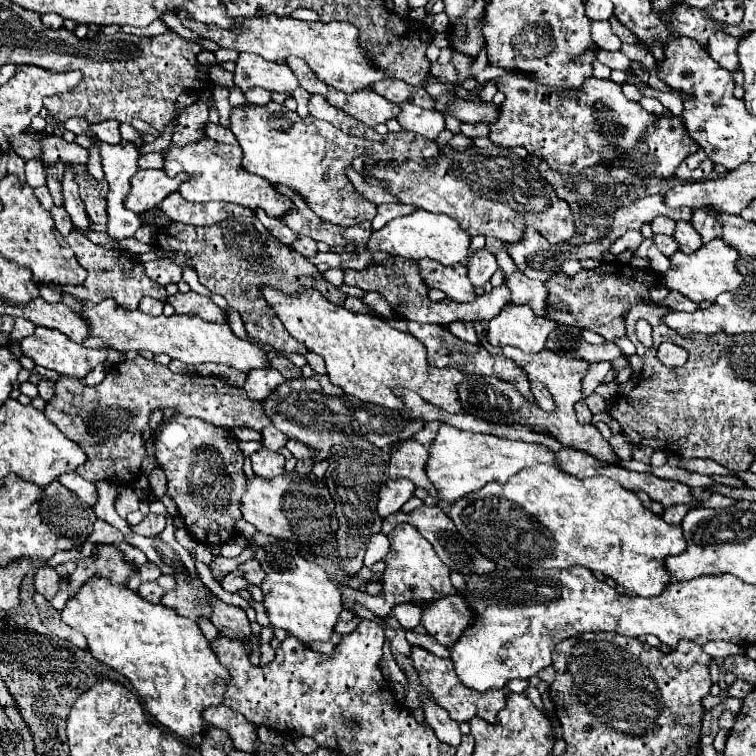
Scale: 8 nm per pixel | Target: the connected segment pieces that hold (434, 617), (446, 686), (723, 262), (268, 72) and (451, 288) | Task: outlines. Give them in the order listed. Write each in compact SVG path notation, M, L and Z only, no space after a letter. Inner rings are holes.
M461 595L429 601L421 615L421 625L445 647L453 647L453 643L457 643L473 623L475 613Z
M413 647L411 649L411 659L413 659L413 667L419 671L419 679L425 685L425 689L431 691L433 699L437 701L437 705L441 705L443 709L449 711L449 715L451 715L453 721L463 723L463 721L471 721L473 717L481 717L481 719L485 719L489 723L497 723L497 715L505 707L505 695L503 695L501 689L485 691L485 693L469 689L457 677L451 659L435 657L433 653L429 653L429 651L421 649L421 647Z
M717 237L691 255L677 251L671 257L671 267L663 273L663 285L671 291L683 293L685 297L689 297L695 303L699 303L699 301L713 303L717 299L717 295L721 295L725 291L735 291L743 283L743 275L737 269L739 259L741 259L739 251L731 245L727 245L721 237Z
M239 53L237 69L233 75L233 83L243 93L251 87L263 87L277 93L293 95L299 87L299 79L289 69L287 63L271 63L259 55Z
M431 259L419 261L419 269L423 275L423 281L431 289L439 289L447 295L451 301L459 303L471 303L475 301L475 291L471 287L471 281L467 279L467 267L457 263L457 265L441 265Z

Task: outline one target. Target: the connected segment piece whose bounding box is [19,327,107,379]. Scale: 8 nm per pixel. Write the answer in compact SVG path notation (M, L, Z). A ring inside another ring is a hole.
M37 327L35 335L21 339L19 343L23 353L33 359L35 365L77 379L85 377L89 371L93 371L99 363L105 363L107 359L107 351L87 349L49 327Z

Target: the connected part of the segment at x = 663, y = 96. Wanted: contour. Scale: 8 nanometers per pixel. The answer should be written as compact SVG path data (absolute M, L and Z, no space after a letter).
M651 87L641 89L641 93L643 93L645 97L655 97L655 99L659 99L675 117L683 117L683 101L681 101L677 95L673 95L673 93L661 93L661 91L651 89Z

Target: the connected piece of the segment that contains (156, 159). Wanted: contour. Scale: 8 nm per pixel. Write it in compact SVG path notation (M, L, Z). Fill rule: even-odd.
M147 153L139 157L139 169L163 169L165 155L163 153Z

